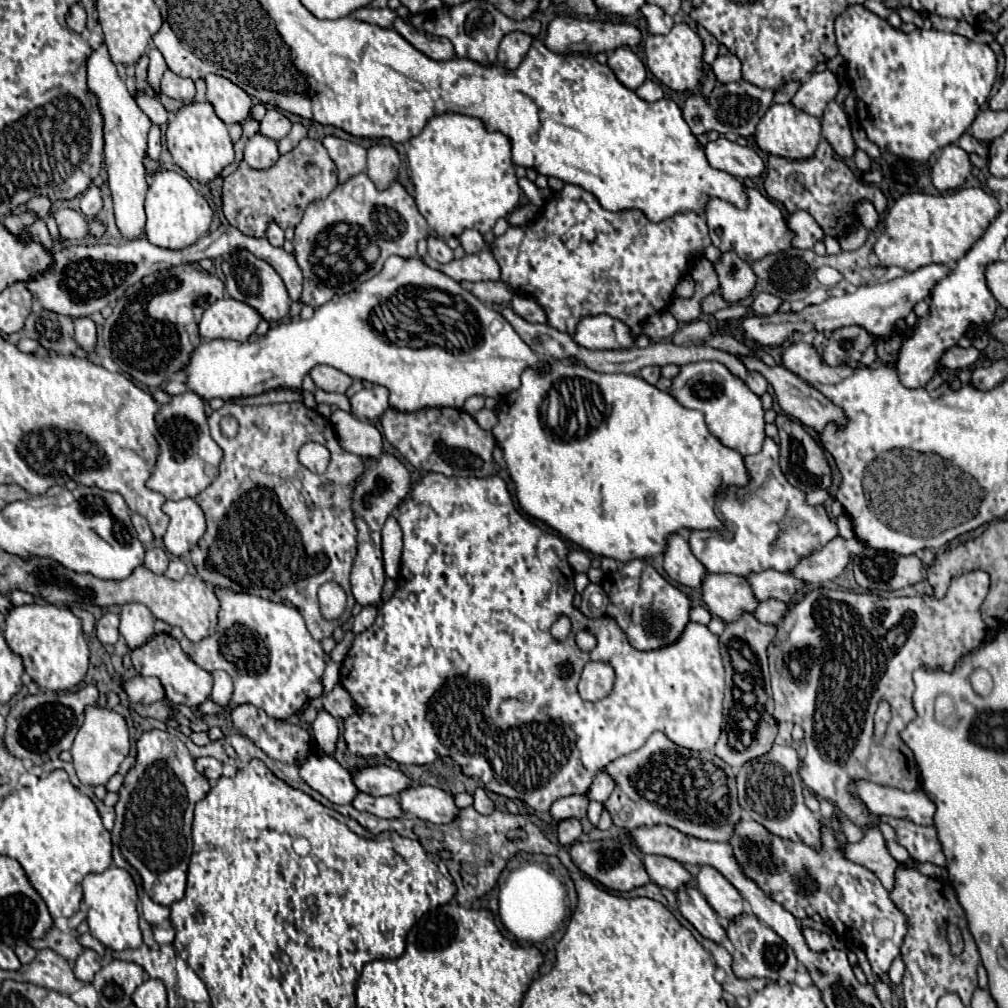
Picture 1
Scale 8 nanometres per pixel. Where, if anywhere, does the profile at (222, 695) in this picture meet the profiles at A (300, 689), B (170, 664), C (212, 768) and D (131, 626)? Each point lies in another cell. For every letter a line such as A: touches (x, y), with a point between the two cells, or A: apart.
A: touches (232, 680)
B: touches (212, 683)
C: apart
D: apart

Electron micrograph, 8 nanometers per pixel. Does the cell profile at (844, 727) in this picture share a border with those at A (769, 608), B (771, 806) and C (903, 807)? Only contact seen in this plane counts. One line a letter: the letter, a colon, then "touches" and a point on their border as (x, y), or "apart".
A: touches (784, 615)
B: touches (798, 772)
C: touches (886, 815)

